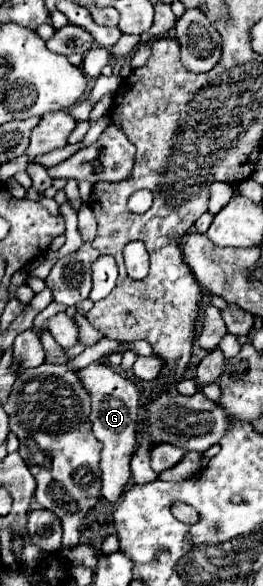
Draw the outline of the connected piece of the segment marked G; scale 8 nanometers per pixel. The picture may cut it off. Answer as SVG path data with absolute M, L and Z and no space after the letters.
M89 365L79 371L79 377L91 393L91 421L93 433L103 443L101 453L101 473L103 473L103 497L111 503L119 501L125 493L125 487L131 483L131 469L129 461L131 455L137 451L137 425L139 425L139 391L133 379L127 379L115 373L107 365Z

